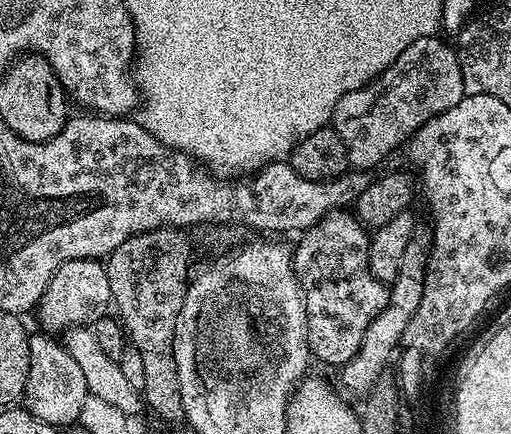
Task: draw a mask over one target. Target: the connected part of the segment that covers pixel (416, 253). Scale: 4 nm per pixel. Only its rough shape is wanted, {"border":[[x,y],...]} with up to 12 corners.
{"border":[[429,230],[410,239],[388,305],[366,327],[362,347],[339,370],[367,394],[404,341],[422,303]]}

